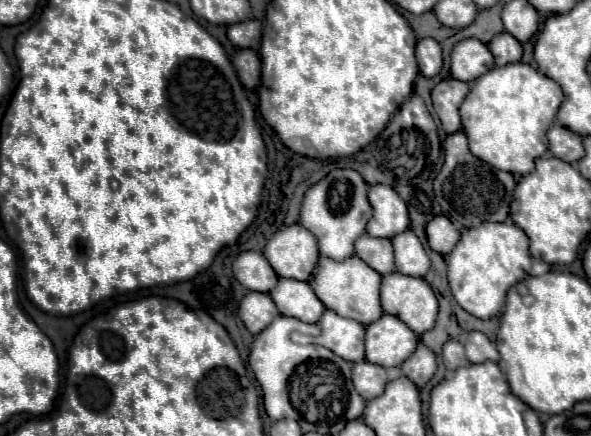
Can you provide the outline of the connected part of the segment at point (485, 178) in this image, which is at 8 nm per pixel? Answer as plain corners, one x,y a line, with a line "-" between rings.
454,132
444,142
444,166
434,180
434,196
442,206
442,214
464,228
480,226
482,222
504,222
508,218
510,198
516,182
514,176
492,168
490,164
474,158
468,150
464,132

